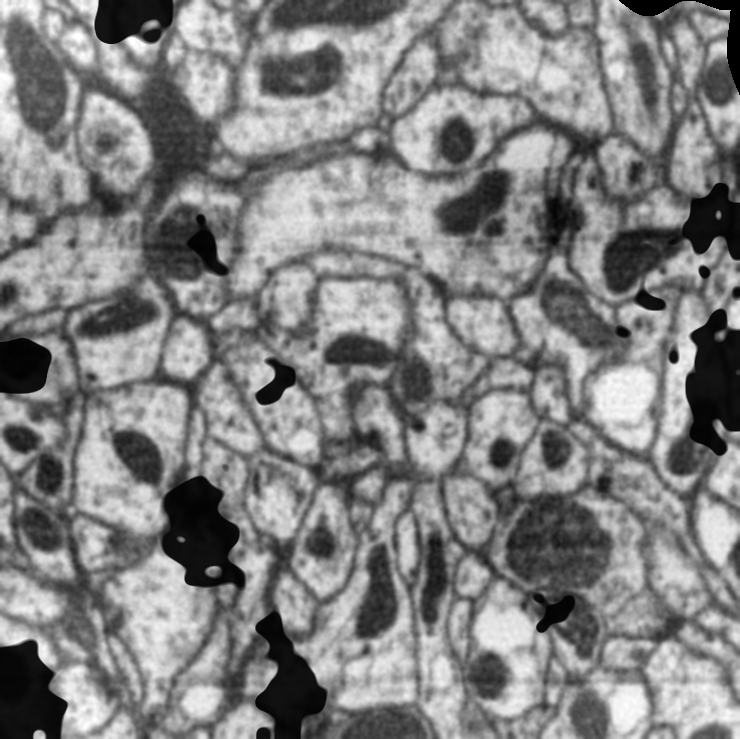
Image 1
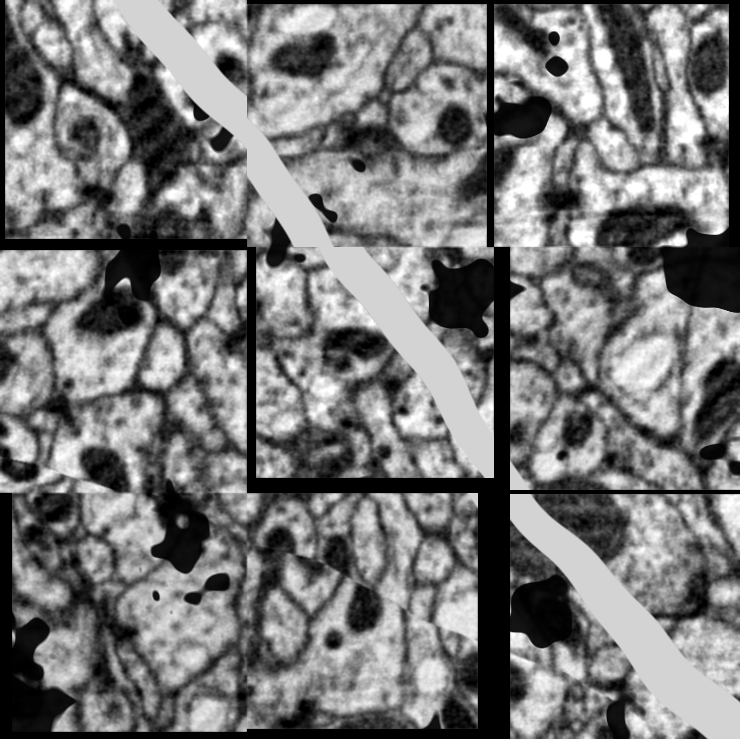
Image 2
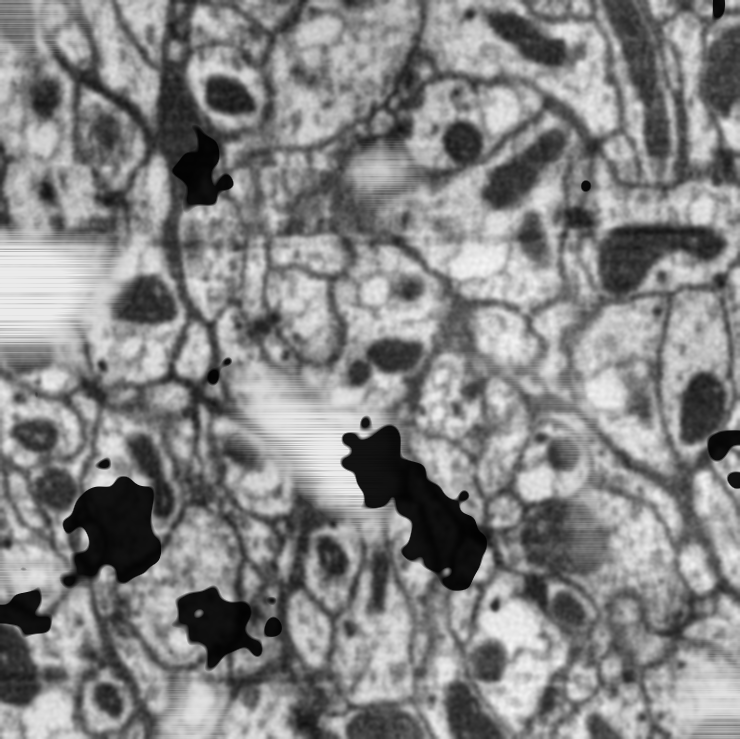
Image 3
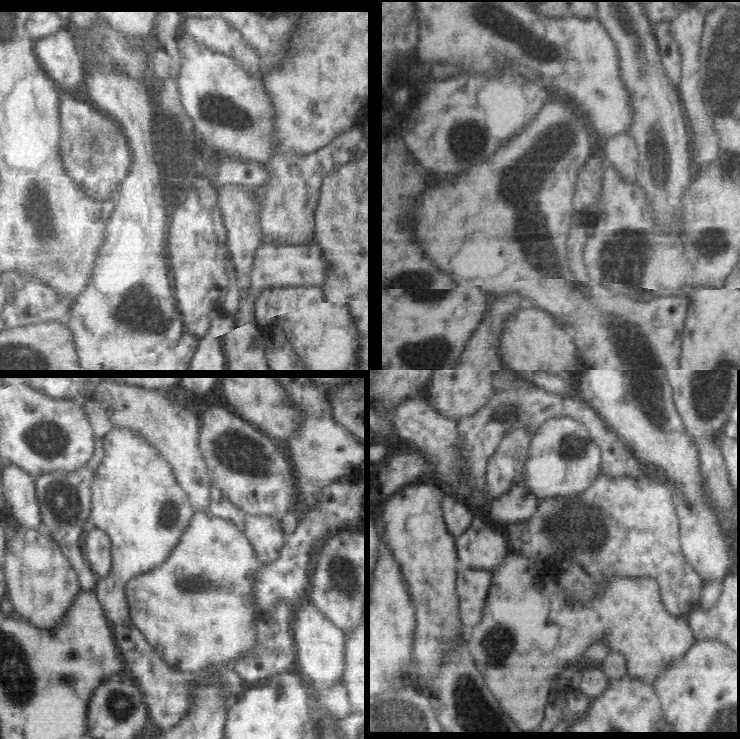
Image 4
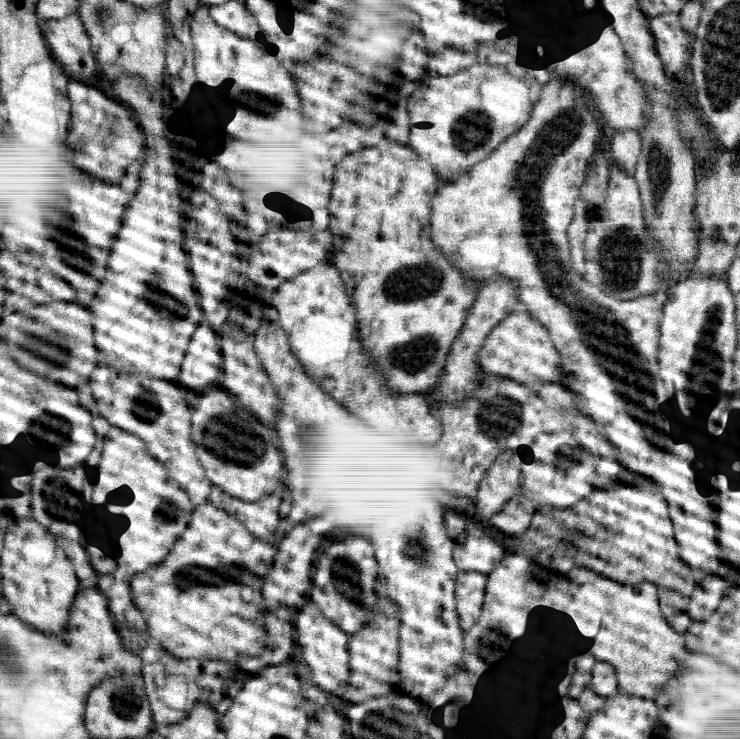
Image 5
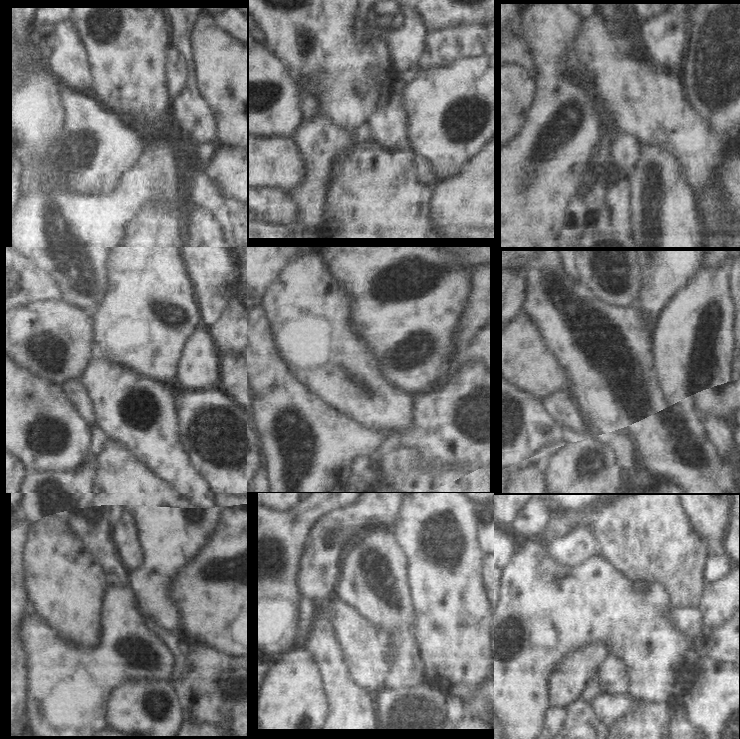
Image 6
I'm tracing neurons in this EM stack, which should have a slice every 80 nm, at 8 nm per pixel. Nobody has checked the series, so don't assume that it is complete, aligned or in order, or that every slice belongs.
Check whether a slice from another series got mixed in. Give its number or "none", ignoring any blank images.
none

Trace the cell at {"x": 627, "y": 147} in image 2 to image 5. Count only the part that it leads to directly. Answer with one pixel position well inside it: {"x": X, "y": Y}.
{"x": 625, "y": 149}

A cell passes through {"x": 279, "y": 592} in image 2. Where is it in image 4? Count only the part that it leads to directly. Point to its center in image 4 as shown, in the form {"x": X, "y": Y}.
{"x": 320, "y": 646}

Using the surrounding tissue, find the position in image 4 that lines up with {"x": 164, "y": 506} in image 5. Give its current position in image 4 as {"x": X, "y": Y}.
{"x": 168, "y": 513}

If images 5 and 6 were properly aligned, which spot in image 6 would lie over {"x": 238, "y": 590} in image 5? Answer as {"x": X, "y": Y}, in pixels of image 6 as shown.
{"x": 262, "y": 576}

